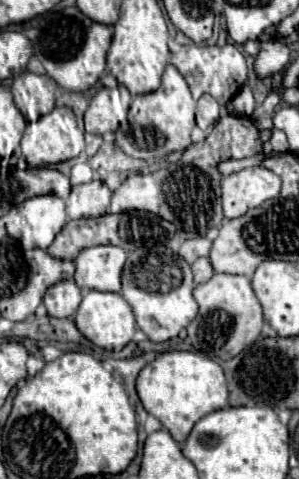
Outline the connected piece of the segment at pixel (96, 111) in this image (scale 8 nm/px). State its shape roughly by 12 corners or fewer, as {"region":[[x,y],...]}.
{"region":[[102,87],[84,113],[88,133],[118,129],[110,95]]}

